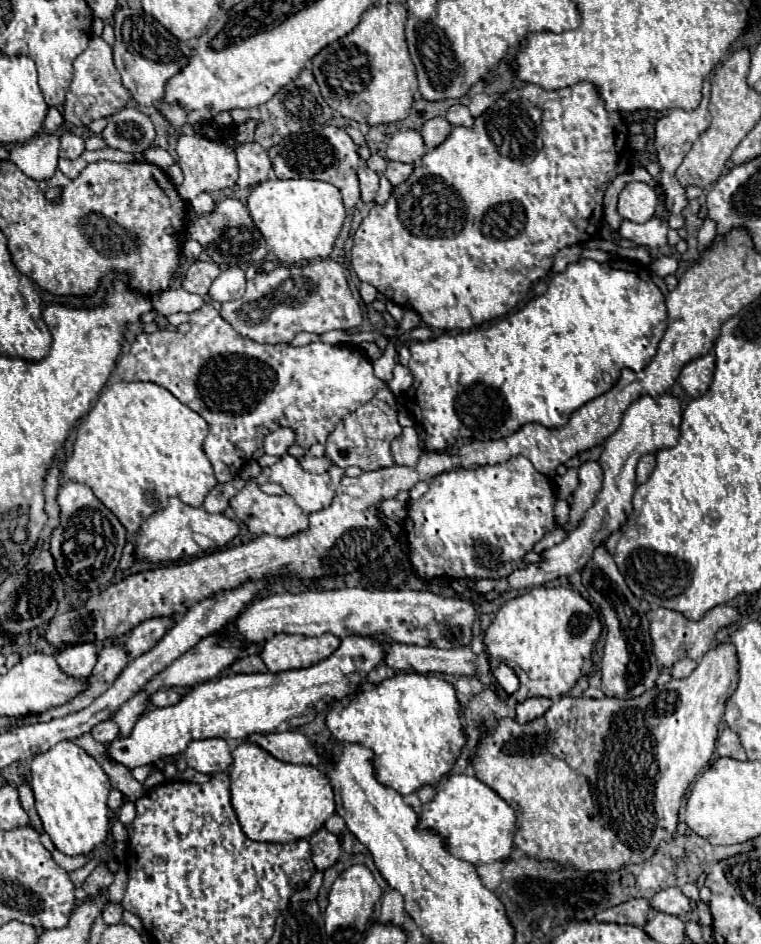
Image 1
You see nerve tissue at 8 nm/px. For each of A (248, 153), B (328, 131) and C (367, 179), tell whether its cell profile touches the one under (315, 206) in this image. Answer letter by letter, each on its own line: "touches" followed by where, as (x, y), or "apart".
A: touches (260, 182)
B: touches (319, 180)
C: apart

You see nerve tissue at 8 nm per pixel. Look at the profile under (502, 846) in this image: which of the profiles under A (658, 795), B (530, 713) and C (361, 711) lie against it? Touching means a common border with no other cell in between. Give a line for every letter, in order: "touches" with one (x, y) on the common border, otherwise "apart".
A: touches (503, 800)
B: apart
C: touches (442, 779)

